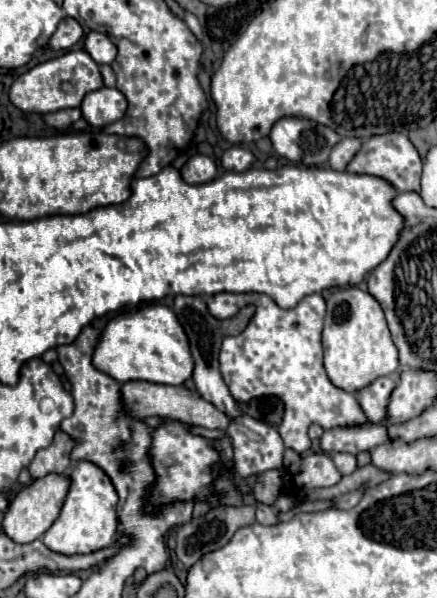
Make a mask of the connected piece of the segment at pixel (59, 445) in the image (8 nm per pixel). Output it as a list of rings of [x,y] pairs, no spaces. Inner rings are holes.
[[[58,431],[54,435],[54,441],[50,447],[44,447],[36,453],[36,457],[32,459],[28,471],[32,475],[32,479],[42,479],[44,475],[50,473],[66,473],[68,465],[70,465],[70,451],[74,447],[74,441],[64,433]]]

